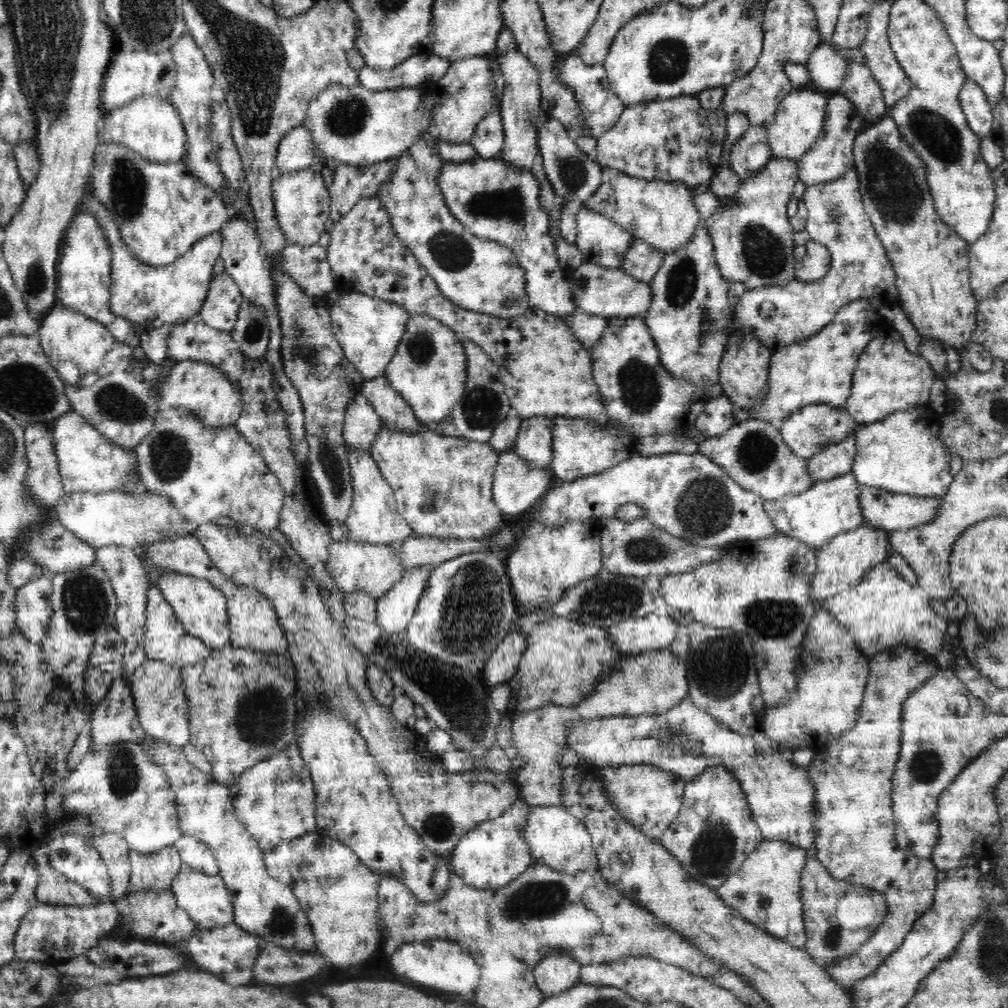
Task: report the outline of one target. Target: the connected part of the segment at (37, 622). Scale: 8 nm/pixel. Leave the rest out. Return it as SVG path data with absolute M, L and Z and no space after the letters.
M42 575L17 590L16 624L21 633L34 645L46 638L53 607L51 575Z

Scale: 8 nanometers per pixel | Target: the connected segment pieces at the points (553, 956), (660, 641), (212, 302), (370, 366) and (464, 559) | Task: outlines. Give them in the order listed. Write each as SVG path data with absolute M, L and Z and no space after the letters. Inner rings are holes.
M554 948L540 959L534 967L533 974L546 997L564 992L580 980L582 966L567 952Z
M664 612L631 618L608 627L607 631L619 652L632 655L668 648L678 634L677 622Z
M225 272L218 275L210 283L201 308L201 320L210 328L231 334L237 323L242 298L242 291L230 275Z
M349 290L336 291L338 298L331 305L332 330L346 358L356 367L364 380L385 374L388 363L398 350L406 322L411 314L403 306Z
M472 552L452 558L432 570L416 614L406 628L406 639L420 655L432 656L458 667L471 667L478 657L491 655L511 632L517 618L502 556Z

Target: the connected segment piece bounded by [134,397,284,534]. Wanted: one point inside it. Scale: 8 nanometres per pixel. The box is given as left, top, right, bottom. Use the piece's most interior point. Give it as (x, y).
(206, 472)

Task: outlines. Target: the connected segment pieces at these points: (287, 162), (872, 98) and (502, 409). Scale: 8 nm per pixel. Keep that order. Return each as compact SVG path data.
M299 124L286 132L279 142L277 151L276 173L296 172L313 168L314 164L323 162L319 150L315 147L311 132L305 124Z
M849 62L848 74L840 92L864 118L883 117L888 110L883 90L866 65Z
M461 337L467 356L467 383L462 398L455 404L440 424L432 424L430 429L440 436L454 436L478 443L488 443L495 428L508 416L511 402L506 395L504 385L498 378L498 367L484 349L474 341Z

